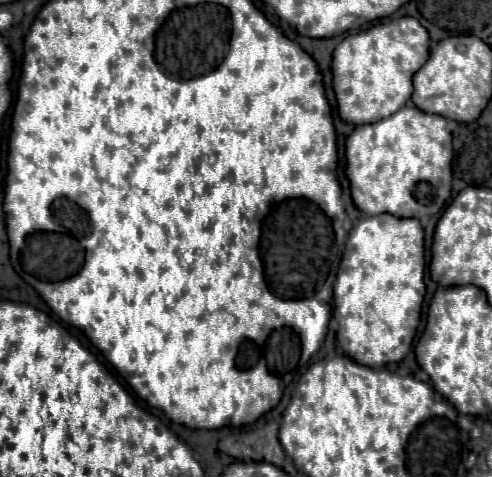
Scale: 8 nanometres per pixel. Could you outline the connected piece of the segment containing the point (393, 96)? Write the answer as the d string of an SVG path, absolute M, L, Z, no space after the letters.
M401 17L389 23L373 25L371 29L349 35L333 51L331 73L337 111L345 123L365 125L377 123L393 115L407 103L413 93L411 77L429 57L429 35L413 17Z

